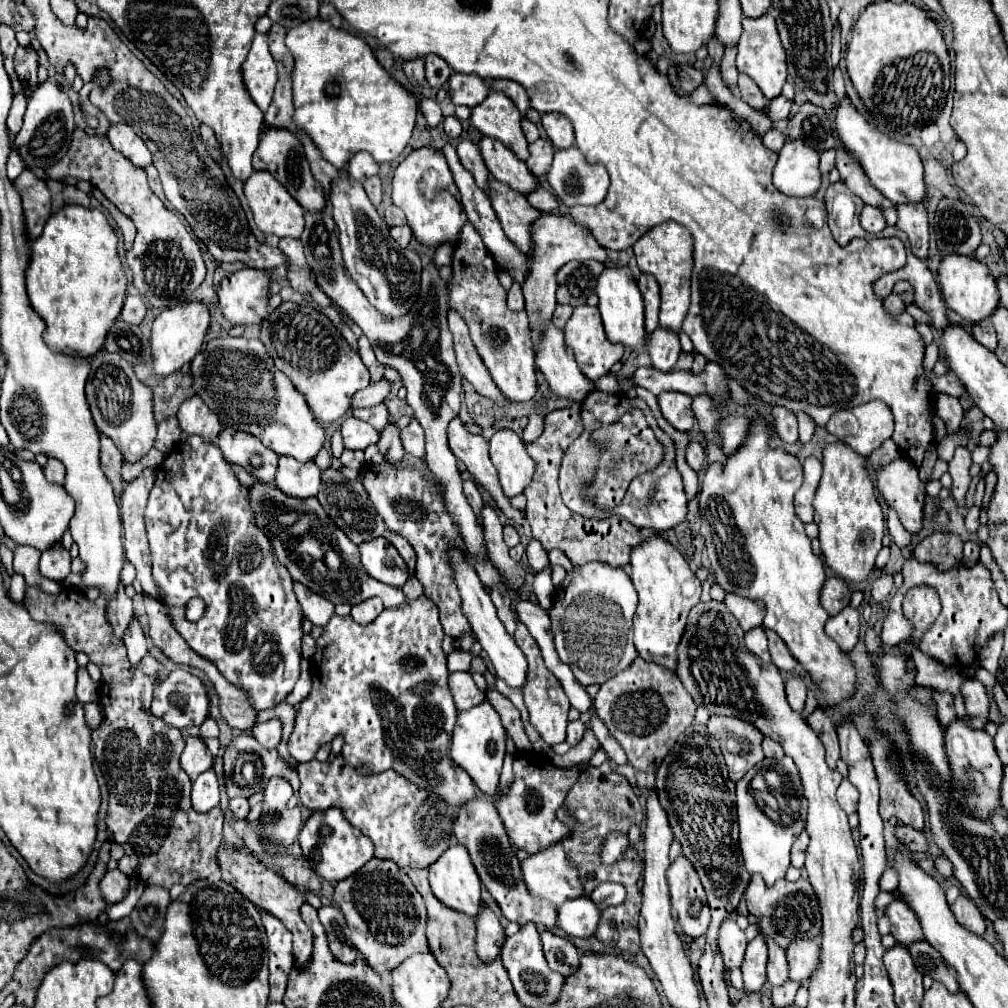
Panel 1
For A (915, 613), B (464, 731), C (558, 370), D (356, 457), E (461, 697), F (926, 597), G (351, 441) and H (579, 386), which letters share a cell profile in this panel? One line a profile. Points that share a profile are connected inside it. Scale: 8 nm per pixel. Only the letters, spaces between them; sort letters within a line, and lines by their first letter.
A F
B
C H
D
E
G

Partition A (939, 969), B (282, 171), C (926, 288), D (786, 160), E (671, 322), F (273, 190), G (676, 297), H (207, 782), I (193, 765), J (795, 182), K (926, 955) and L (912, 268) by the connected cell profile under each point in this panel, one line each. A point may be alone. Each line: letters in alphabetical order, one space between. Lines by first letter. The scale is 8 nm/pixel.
A K
B
C L
D J
E G
F
H
I

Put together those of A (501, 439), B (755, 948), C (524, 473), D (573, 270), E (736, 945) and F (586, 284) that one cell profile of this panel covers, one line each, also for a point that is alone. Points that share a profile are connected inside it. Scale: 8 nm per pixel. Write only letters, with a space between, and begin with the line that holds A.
A C
B
D F
E

